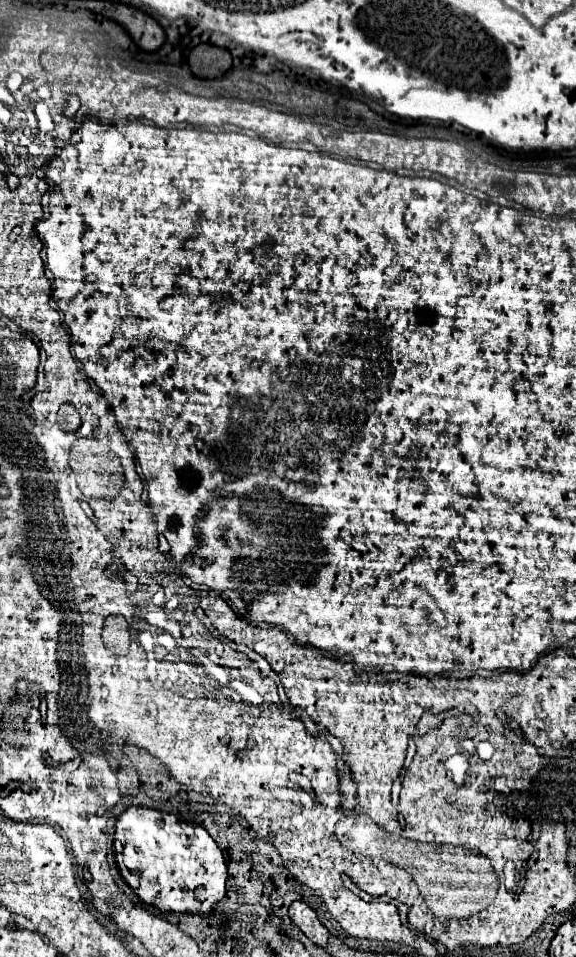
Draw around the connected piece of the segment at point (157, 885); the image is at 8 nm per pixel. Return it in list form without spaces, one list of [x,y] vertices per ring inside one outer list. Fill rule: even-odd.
[[[137,805],[117,817],[115,841],[123,847],[123,865],[139,877],[135,893],[159,911],[205,915],[225,897],[225,857],[203,827],[195,827],[193,835],[187,835],[179,817]]]

